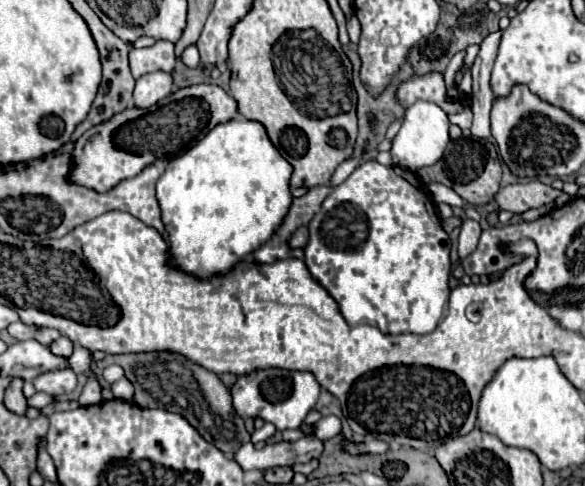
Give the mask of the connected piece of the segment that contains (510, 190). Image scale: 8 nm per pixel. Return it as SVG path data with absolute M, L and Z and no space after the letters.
M529 181L529 183L517 183L517 185L507 185L499 189L493 201L497 203L499 209L521 215L529 209L553 203L559 195L563 195L563 191L543 185L541 181Z

